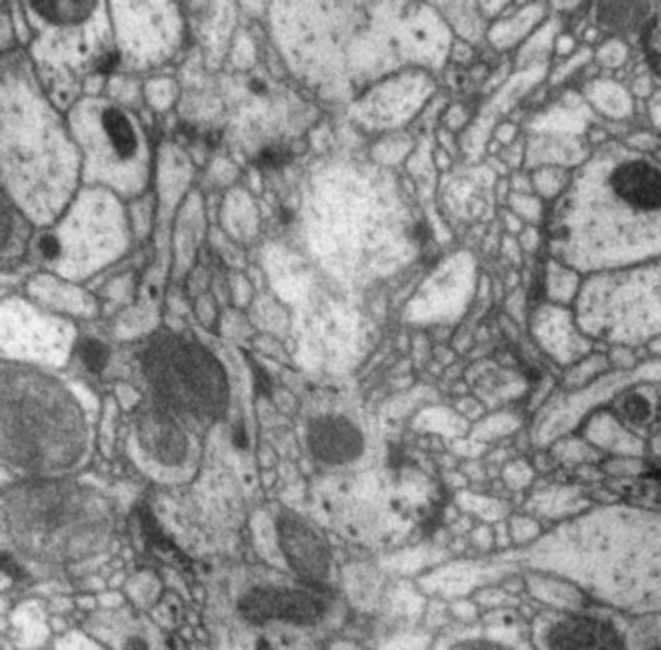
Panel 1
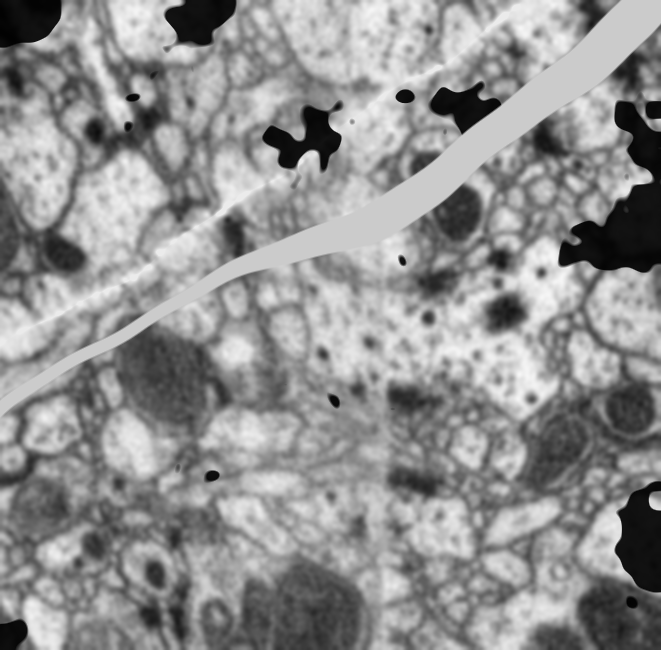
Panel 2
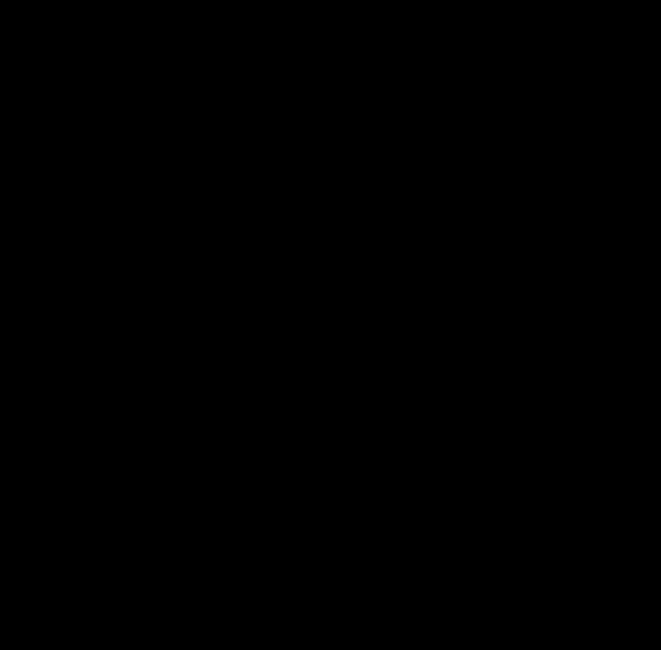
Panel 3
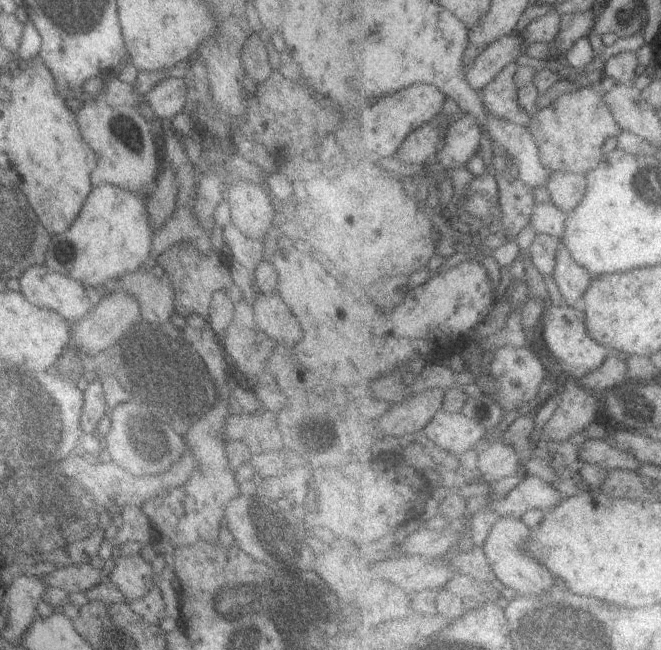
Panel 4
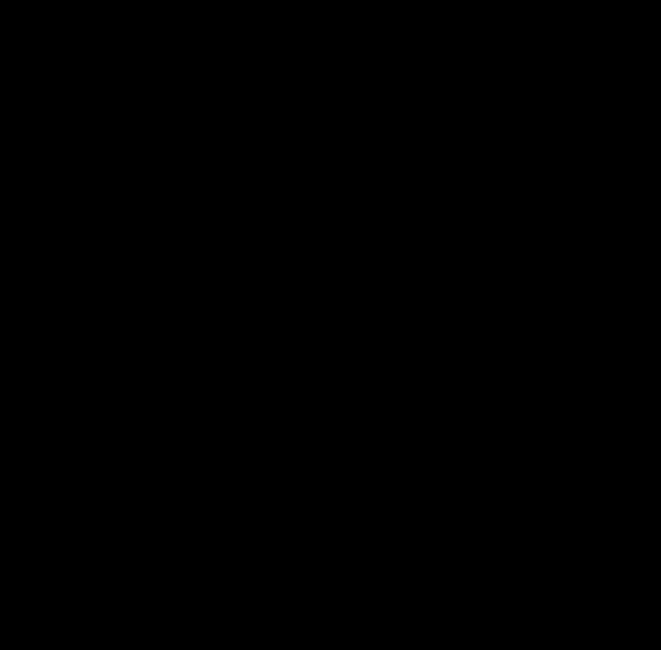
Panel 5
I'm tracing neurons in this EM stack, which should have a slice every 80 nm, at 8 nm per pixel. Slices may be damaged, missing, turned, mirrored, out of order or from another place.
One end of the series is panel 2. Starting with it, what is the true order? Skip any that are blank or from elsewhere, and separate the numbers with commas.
2, 4, 1

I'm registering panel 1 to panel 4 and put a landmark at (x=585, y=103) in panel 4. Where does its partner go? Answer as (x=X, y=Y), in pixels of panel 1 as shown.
(x=570, y=98)

